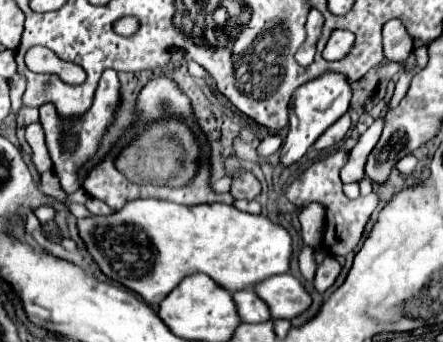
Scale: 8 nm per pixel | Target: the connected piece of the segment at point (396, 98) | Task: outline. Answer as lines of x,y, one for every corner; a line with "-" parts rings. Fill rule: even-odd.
405,71
405,73
399,77
399,81
397,81
397,85
395,85
395,91
393,91
393,97
391,97
391,101
389,101
389,105
387,105
385,111
395,109
395,107
399,105
399,101
405,97
405,93
407,93
407,89
409,89
411,79
413,79
413,73
409,73
409,71

